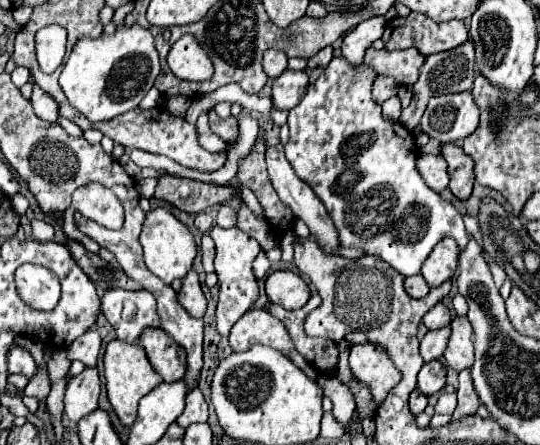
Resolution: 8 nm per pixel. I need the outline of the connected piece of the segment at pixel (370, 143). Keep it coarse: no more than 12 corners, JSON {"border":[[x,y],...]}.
{"border":[[333,57],[285,155],[343,247],[409,277],[461,213],[383,119],[375,71]]}

